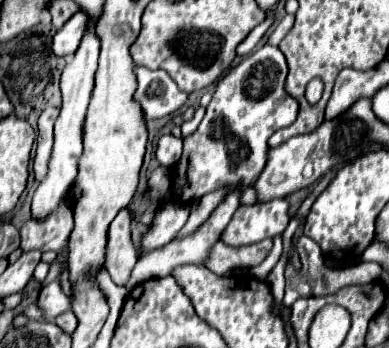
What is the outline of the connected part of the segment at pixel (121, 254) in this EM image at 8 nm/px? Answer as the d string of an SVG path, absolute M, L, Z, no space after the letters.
M124 209L116 215L108 231L106 269L112 281L116 285L126 285L136 261L138 261L138 253L130 237L130 213L128 209Z

